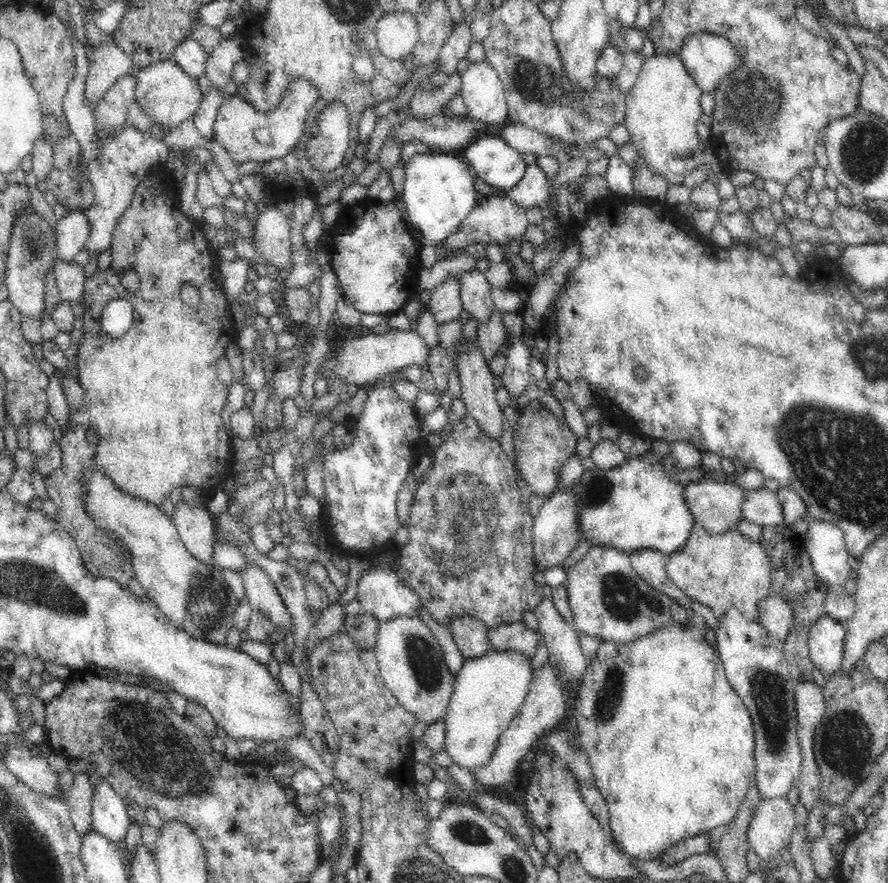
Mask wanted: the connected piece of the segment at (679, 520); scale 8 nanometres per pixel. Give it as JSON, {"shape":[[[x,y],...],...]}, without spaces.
{"shape":[[[652,453],[630,456],[625,464],[611,470],[587,470],[575,486],[580,497],[579,522],[584,539],[626,553],[640,548],[653,548],[667,555],[679,551],[688,544],[696,526],[684,496],[685,486],[668,475],[662,457]]]}

